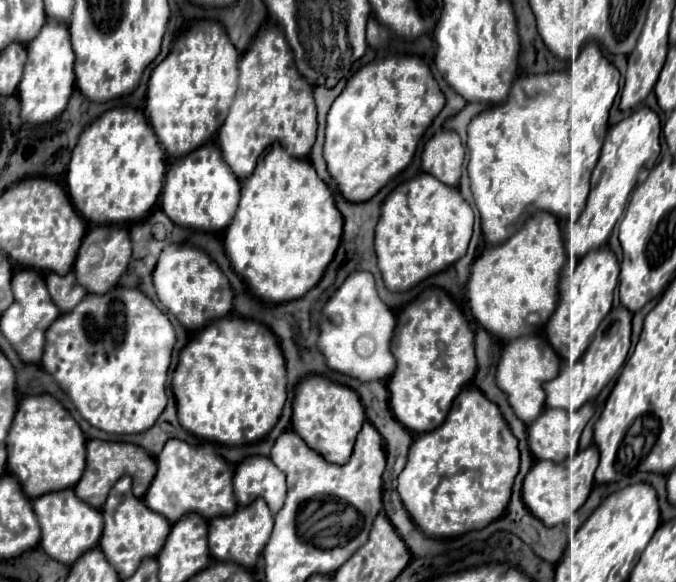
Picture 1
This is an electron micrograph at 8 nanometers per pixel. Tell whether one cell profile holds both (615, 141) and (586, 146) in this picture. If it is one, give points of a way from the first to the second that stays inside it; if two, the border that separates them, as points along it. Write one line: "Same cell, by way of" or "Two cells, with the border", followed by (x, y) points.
Two cells, with the border (564, 223), (574, 223), (584, 211), (591, 188), (591, 175), (598, 163), (609, 126)

